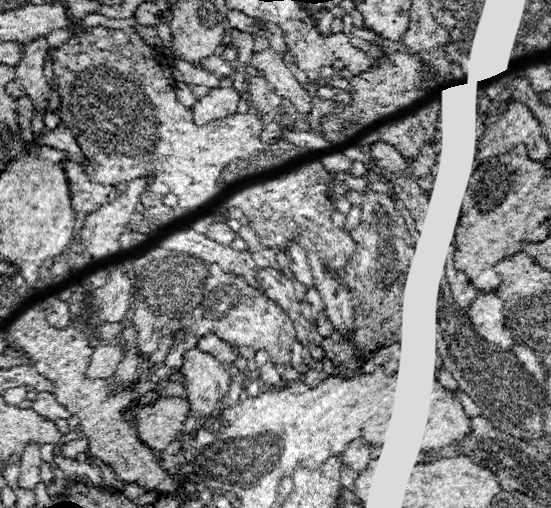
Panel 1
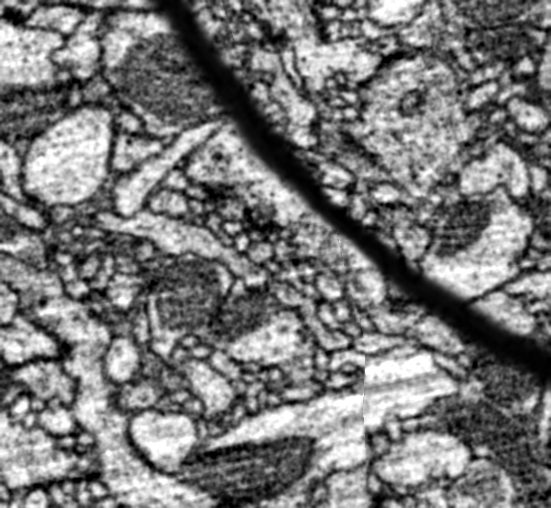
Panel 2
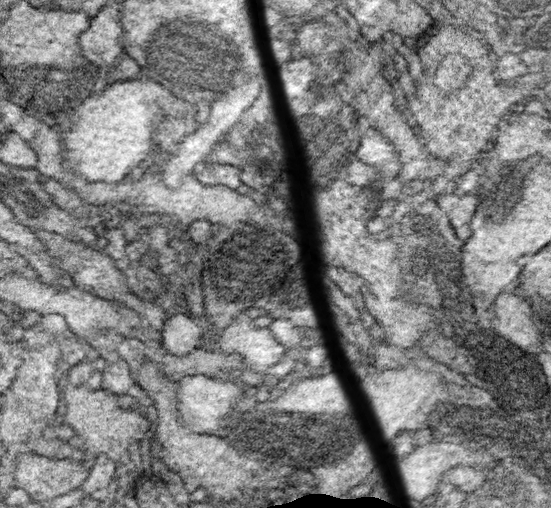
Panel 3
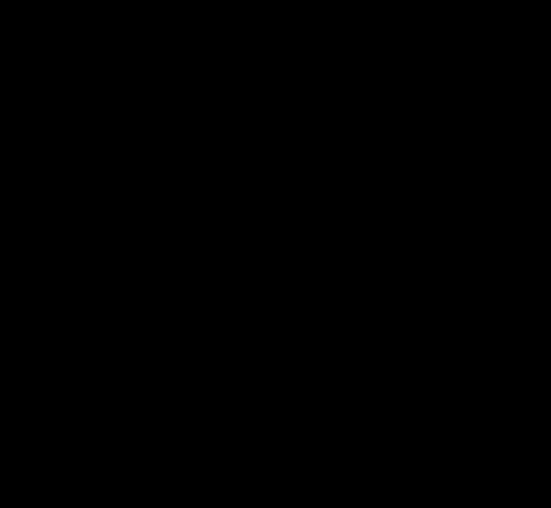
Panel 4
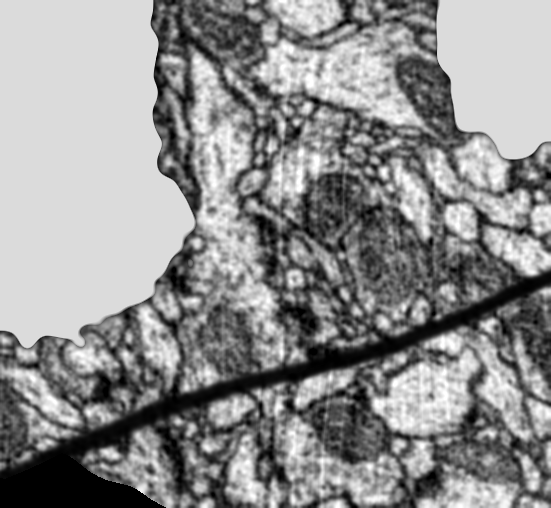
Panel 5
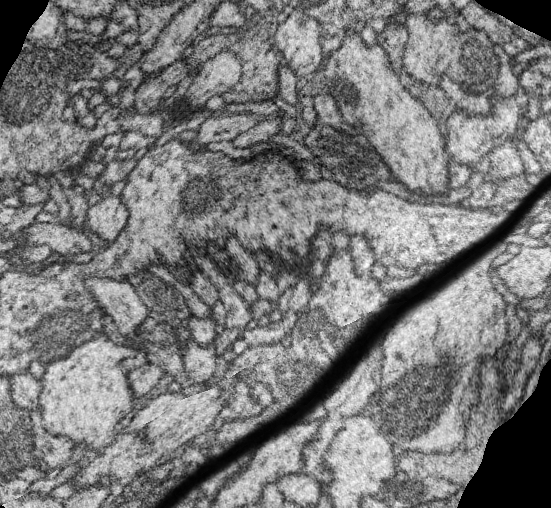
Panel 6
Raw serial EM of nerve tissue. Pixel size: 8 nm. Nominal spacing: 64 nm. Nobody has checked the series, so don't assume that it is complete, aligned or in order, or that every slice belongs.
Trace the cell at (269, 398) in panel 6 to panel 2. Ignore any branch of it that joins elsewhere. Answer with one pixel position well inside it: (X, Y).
(143, 253)

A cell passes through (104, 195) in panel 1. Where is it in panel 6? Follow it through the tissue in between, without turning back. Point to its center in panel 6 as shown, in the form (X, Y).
(146, 377)

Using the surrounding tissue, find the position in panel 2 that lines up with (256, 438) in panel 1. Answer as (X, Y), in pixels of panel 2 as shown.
(282, 443)

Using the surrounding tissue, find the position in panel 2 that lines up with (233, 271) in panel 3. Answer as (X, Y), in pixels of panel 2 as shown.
(176, 296)

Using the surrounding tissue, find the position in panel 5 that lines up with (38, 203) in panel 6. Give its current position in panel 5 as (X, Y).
(211, 487)

